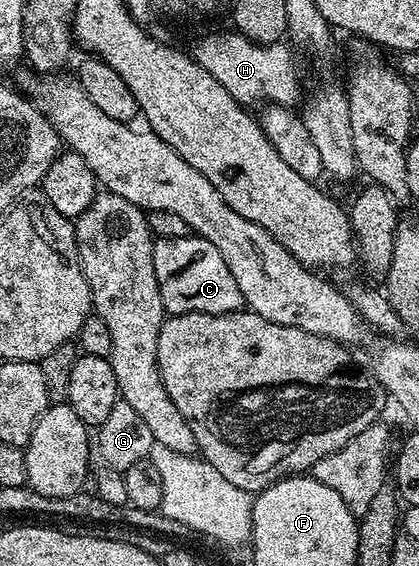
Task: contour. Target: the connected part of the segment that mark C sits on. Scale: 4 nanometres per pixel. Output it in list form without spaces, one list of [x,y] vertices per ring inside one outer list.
[[[157,238],[153,243],[153,263],[166,315],[191,312],[230,314],[245,306],[239,284],[235,284],[235,276],[231,276],[231,268],[227,268],[223,256],[219,256],[219,248],[206,238]]]

